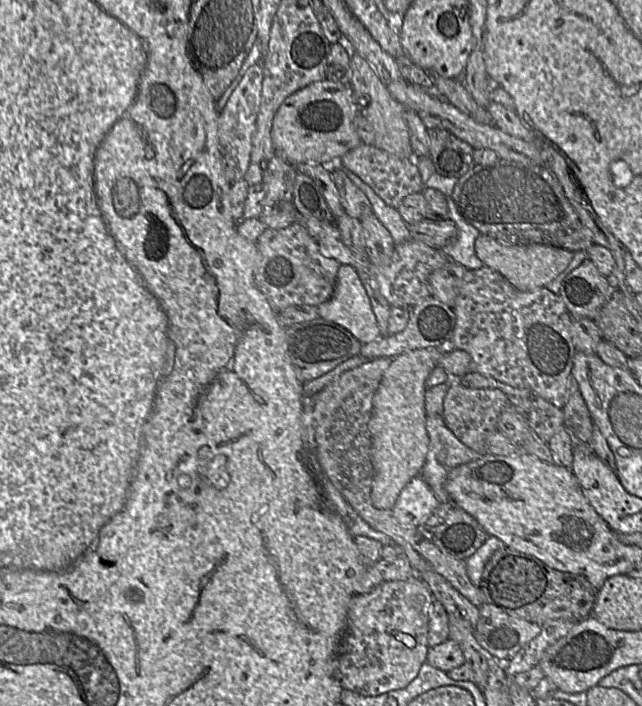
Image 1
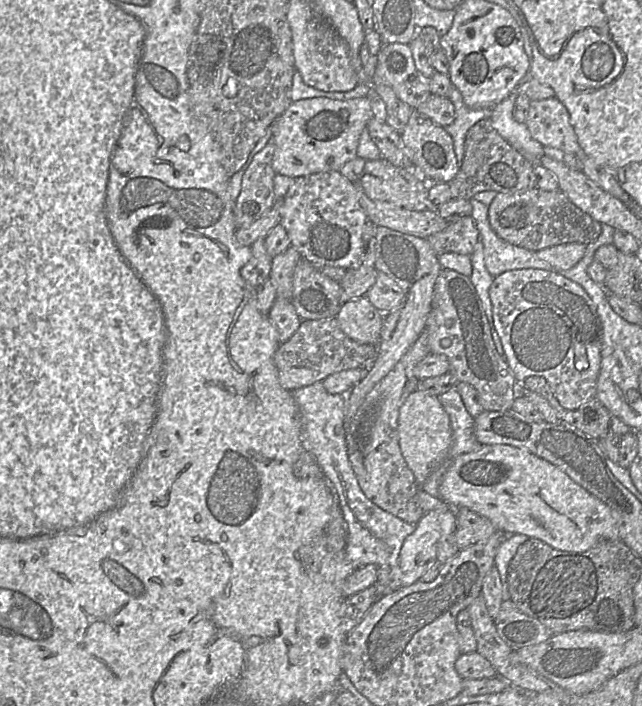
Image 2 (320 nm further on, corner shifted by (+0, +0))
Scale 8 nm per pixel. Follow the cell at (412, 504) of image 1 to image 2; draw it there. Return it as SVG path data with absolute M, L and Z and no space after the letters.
M434 510L419 520L415 531L405 539L401 547L398 589L421 581L436 560L441 537L451 534L453 530L452 511Z

